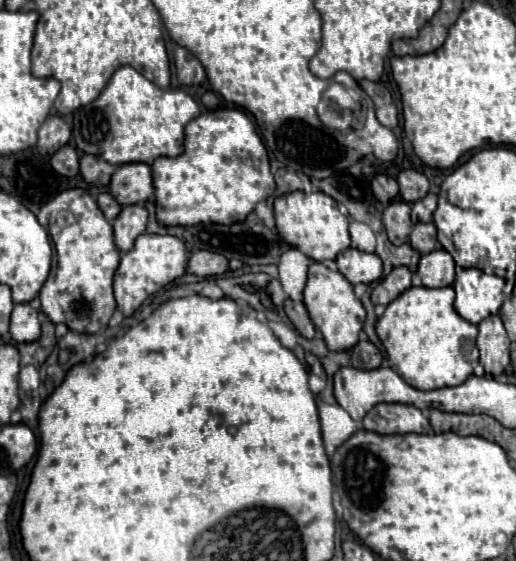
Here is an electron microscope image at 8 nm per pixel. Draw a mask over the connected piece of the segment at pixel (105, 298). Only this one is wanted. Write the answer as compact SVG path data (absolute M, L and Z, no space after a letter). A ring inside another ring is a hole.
M82 188L64 190L50 202L50 208L48 234L54 242L58 262L40 290L42 312L54 324L62 322L74 332L100 332L116 310L112 278L120 262L120 252L114 246L112 226L96 206L96 200Z

